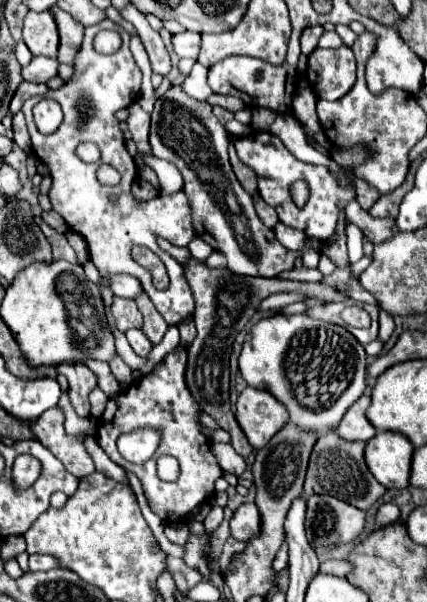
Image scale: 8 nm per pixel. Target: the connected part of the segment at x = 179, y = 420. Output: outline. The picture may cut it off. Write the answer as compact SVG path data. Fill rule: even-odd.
M177 345L171 353L163 357L161 365L153 373L141 377L135 385L127 387L123 393L113 397L111 407L99 419L97 443L101 445L101 449L107 453L111 461L121 465L123 469L133 471L141 479L145 497L153 513L159 515L163 521L167 521L171 513L177 517L185 517L191 509L201 505L203 499L209 499L215 493L215 481L223 477L223 469L217 465L211 453L211 443L203 433L201 409L193 401L191 391L185 383L185 369L187 369L187 349L183 345ZM139 427L155 427L155 429L161 429L161 435L163 435L157 453L145 465L135 465L135 463L127 463L125 459L119 459L119 451L115 447L119 435ZM161 455L171 455L179 461L177 481L169 483L159 479L157 459Z

